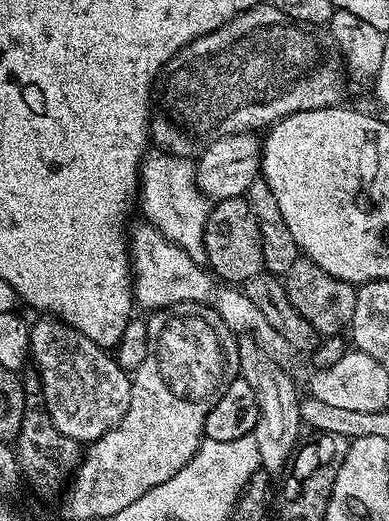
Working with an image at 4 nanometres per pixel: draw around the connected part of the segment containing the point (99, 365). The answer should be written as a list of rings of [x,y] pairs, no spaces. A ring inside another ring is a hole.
[[[41,317],[30,326],[29,355],[37,363],[43,409],[65,437],[90,445],[125,417],[132,376],[104,348],[62,319]]]

